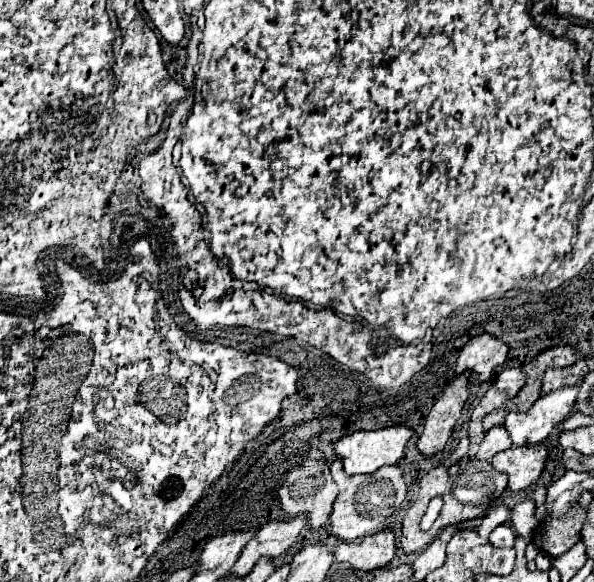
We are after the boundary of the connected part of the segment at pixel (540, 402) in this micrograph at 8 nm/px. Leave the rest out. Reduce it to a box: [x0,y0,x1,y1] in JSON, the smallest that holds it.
[506,386,578,446]

